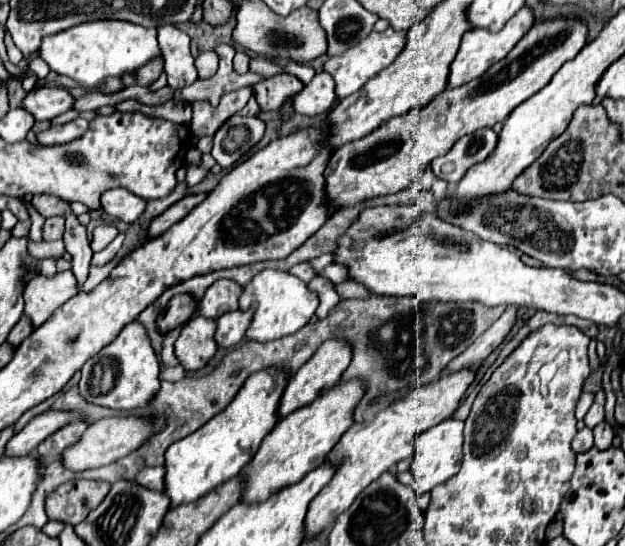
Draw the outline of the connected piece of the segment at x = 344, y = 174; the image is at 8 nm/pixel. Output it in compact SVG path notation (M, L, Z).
M551 18L535 22L521 42L479 78L457 88L445 88L427 106L395 116L371 134L337 148L325 170L331 206L341 208L367 198L405 190L423 174L425 166L431 164L433 158L447 154L461 136L479 128L493 128L521 102L545 88L559 66L575 58L585 44L587 24L579 18Z

